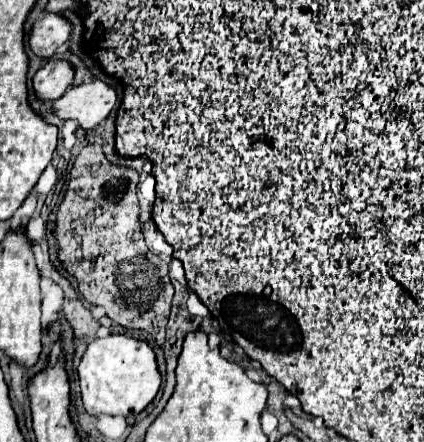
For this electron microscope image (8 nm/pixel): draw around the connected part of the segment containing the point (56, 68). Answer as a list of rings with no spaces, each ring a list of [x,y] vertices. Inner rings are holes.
[[[48,60],[32,78],[36,98],[58,100],[74,80],[74,70],[66,60]]]

